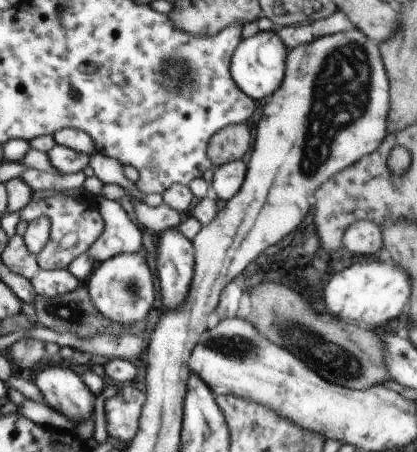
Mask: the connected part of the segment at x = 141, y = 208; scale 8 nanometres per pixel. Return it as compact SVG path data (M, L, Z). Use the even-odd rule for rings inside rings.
M141 200L133 204L133 207L141 228L153 231L154 234L175 226L179 227L184 220L180 212L169 208L164 202L159 206L151 207Z

